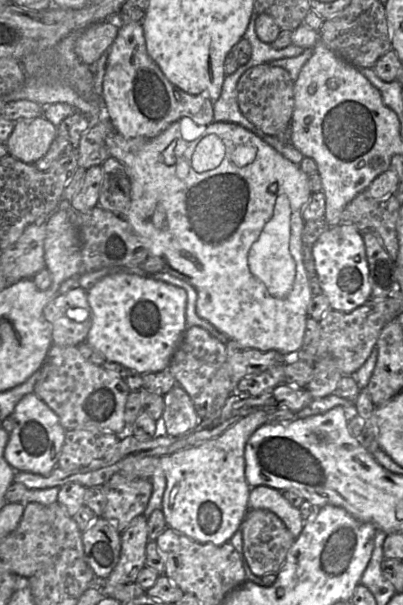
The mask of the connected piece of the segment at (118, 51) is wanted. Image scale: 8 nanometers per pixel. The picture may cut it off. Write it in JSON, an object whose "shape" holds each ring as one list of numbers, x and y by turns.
{"shape":[[142,22,117,23,119,31,108,50,102,91,105,117,115,131,126,140,137,137,150,139,183,117,192,119,196,125,208,126,212,123,213,102,205,95,191,95,176,88,149,57]]}

